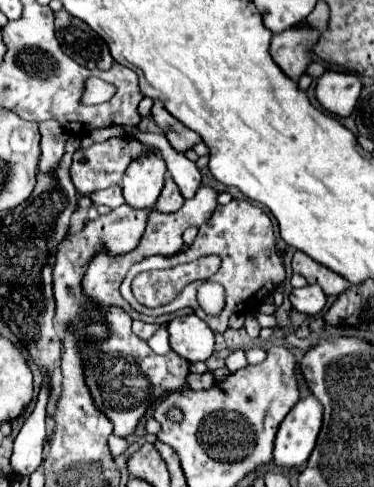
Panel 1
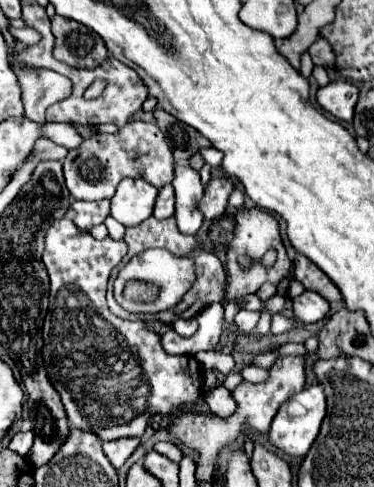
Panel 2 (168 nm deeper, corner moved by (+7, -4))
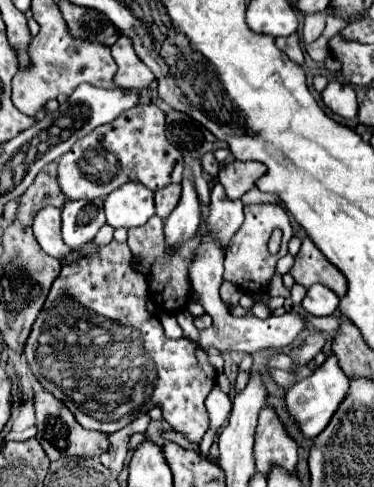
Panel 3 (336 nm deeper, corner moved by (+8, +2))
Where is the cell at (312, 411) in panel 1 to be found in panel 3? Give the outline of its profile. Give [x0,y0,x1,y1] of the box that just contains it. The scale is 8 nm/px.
[284,355,348,439]

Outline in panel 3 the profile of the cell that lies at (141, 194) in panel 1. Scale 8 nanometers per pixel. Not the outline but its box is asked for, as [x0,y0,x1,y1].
[104,181,154,227]

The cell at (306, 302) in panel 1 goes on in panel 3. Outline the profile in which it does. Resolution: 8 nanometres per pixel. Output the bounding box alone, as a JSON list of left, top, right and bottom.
[302,285,338,317]

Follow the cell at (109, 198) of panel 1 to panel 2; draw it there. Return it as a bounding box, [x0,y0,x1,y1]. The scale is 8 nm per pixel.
[71,199,109,233]

